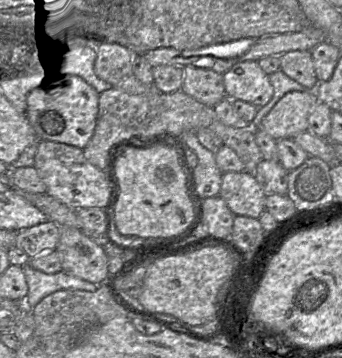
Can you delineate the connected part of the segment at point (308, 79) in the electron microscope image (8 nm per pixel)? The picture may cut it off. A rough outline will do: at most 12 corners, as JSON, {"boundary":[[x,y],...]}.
{"boundary":[[311,51],[280,56],[280,70],[308,91],[319,84]]}

